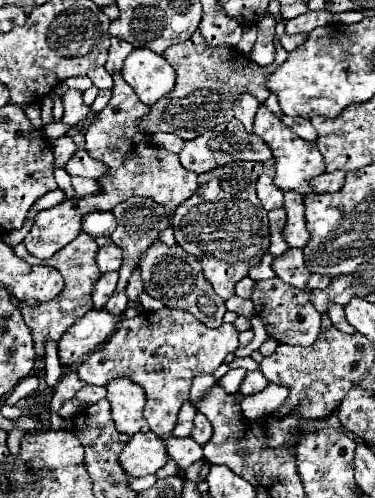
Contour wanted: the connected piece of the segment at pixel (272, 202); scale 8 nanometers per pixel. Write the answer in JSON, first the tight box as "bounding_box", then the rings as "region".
{"bounding_box":[257,160,283,212],"region":[[[267,160],[263,164],[263,174],[257,180],[257,196],[267,212],[283,206],[283,192],[273,184],[273,176],[275,176],[275,164],[273,160]]]}

